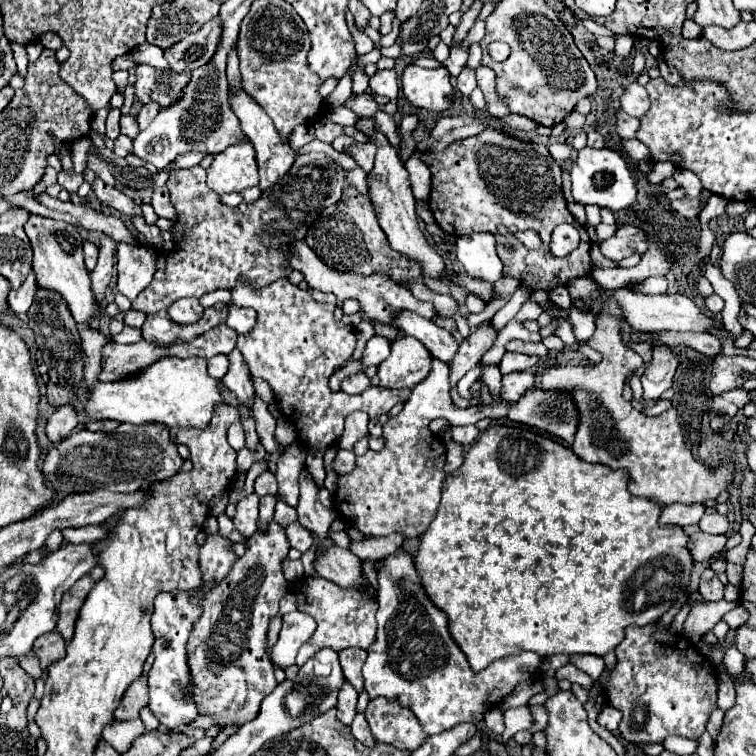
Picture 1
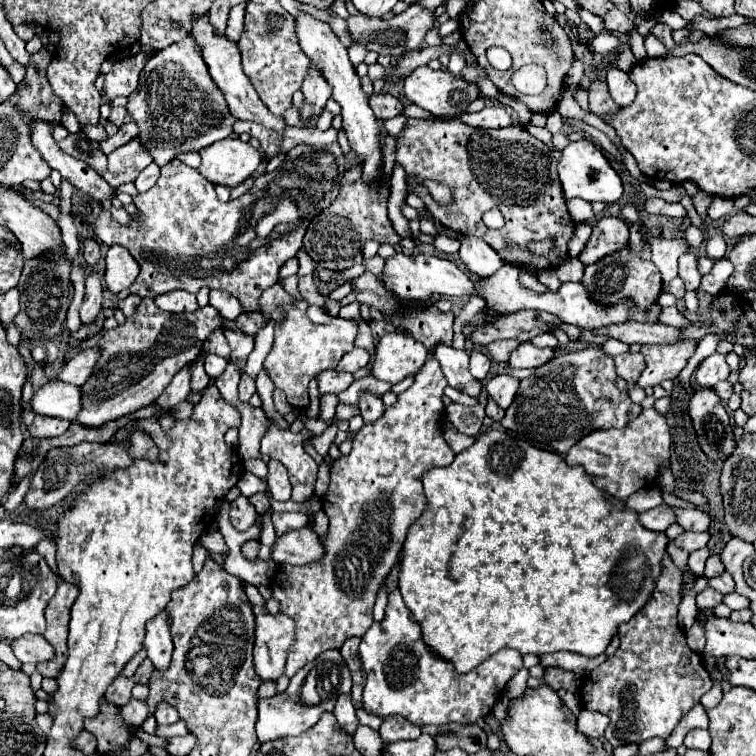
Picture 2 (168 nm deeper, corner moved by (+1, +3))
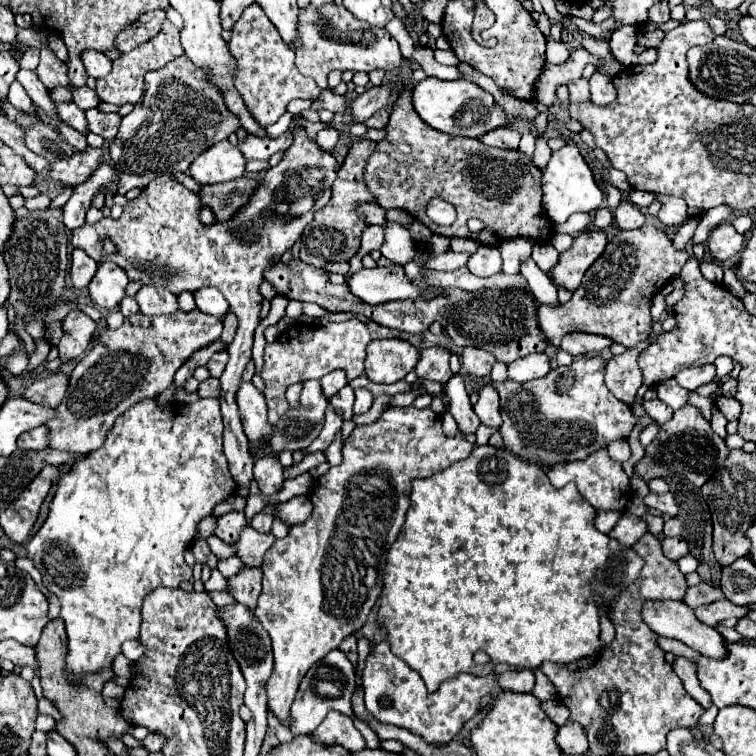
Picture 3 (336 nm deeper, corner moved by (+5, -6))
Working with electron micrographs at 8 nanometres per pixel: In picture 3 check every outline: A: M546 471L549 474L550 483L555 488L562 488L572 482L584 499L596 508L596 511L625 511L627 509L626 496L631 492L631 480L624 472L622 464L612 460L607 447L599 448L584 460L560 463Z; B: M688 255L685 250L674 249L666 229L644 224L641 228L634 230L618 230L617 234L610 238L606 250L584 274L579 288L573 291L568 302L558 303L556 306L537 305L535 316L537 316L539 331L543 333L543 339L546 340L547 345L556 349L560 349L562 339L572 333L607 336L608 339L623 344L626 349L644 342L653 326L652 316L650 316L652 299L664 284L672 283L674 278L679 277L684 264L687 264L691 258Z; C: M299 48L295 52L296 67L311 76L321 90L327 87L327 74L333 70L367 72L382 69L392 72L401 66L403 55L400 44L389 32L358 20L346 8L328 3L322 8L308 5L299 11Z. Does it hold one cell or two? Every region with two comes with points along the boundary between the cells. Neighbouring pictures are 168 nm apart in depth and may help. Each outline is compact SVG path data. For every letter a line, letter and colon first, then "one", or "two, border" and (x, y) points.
A: one
B: one
C: one

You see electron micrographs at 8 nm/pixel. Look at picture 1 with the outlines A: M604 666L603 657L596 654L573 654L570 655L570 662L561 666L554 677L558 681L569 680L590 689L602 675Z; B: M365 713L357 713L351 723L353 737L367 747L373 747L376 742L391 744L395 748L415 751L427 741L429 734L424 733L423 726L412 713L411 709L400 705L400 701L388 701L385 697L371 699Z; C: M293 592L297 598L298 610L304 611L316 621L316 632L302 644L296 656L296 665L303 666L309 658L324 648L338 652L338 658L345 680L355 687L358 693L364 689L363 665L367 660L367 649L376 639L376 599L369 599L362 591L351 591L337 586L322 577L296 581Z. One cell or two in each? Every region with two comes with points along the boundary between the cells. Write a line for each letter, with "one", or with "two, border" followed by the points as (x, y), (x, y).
A: two, border (570, 662), (583, 670), (596, 680)
B: two, border (365, 713), (364, 717), (367, 725), (376, 741)
C: two, border (366, 650), (361, 647), (350, 646), (344, 647), (338, 652)

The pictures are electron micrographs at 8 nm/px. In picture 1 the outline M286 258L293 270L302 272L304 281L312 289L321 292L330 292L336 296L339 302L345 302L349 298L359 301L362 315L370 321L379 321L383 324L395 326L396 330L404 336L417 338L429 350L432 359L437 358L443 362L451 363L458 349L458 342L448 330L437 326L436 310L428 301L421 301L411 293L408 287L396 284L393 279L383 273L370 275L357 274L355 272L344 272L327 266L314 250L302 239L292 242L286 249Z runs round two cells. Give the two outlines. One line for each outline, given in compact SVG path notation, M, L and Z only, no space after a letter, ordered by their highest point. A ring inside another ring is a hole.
M302 239L292 242L286 249L286 258L293 270L302 272L305 276L304 281L309 284L312 289L321 290L321 292L330 292L336 296L339 302L345 302L349 298L359 301L361 305L362 315L370 321L379 321L383 324L392 325L392 316L395 311L406 309L415 311L419 316L424 318L436 319L436 310L428 301L421 301L411 293L408 287L396 284L393 279L383 273L370 275L357 274L355 272L344 272L332 269L327 266L314 250L307 245L307 241Z
M402 309L392 316L392 326L404 336L417 338L429 350L432 359L451 363L458 349L458 342L448 330L437 326L436 319L424 318L415 311Z

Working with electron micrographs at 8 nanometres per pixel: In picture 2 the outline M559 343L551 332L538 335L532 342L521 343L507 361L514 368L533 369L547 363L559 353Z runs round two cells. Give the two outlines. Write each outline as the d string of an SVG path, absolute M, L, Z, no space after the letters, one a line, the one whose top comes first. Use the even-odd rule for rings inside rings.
M551 332L538 335L531 343L533 343L536 347L552 347L554 350L558 350L560 347L558 339L556 339L556 336L554 336Z
M531 342L521 343L512 351L507 361L514 368L533 369L547 363L559 353L552 347L536 347Z

